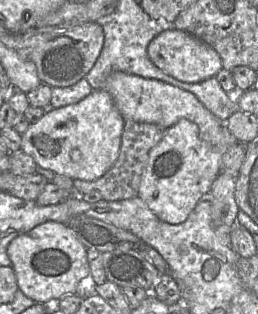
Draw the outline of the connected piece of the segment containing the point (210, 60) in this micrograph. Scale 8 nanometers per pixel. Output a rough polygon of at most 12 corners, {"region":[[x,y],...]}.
{"region":[[178,29],[158,34],[148,57],[186,83],[215,77],[219,54]]}

